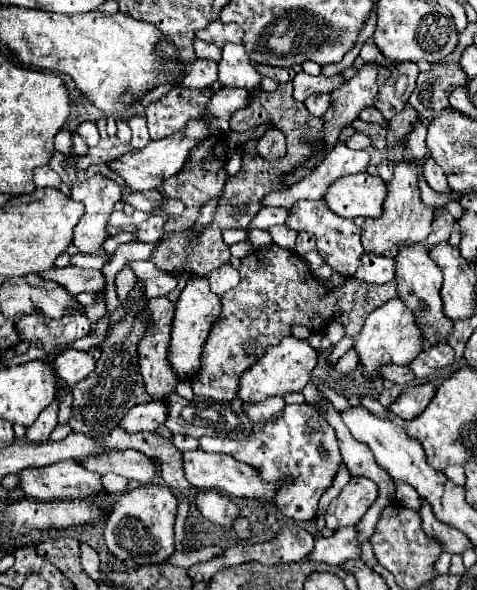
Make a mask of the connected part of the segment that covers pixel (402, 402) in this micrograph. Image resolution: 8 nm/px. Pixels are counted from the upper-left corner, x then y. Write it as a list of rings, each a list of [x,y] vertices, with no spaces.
[[[431,382],[421,384],[421,386],[407,386],[399,394],[399,398],[389,406],[389,412],[399,416],[401,420],[409,422],[427,408],[433,394],[435,394],[435,386]]]

